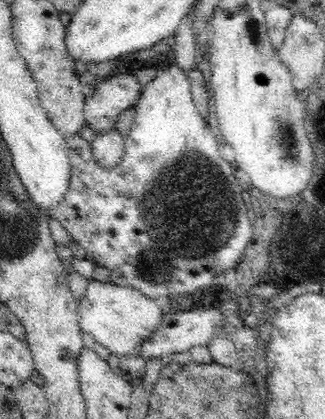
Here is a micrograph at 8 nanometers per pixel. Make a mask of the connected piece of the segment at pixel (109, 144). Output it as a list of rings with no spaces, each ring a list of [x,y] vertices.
[[[114,126],[110,130],[96,133],[96,138],[90,145],[92,145],[92,155],[98,161],[98,165],[102,165],[104,169],[107,169],[121,161],[125,138]]]

